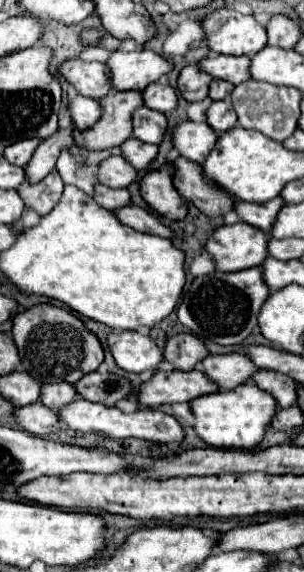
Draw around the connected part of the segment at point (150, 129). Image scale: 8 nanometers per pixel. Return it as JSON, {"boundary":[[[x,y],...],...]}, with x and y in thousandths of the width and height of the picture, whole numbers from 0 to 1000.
{"boundary":[[[457,185],[438,199],[438,238],[484,252],[523,252],[536,231],[549,224],[549,210],[530,196],[510,196],[484,185]]]}

